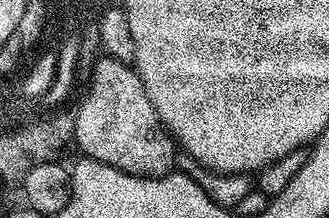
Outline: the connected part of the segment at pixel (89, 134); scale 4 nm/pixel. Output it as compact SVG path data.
M109 59L100 63L99 70L91 70L90 78L95 82L95 90L92 91L91 99L88 99L77 117L75 146L80 146L85 156L97 159L114 169L125 171L132 175L140 175L143 178L157 179L161 175L167 175L176 166L178 154L177 144L171 134L161 123L146 89L142 85L139 75L129 64Z

